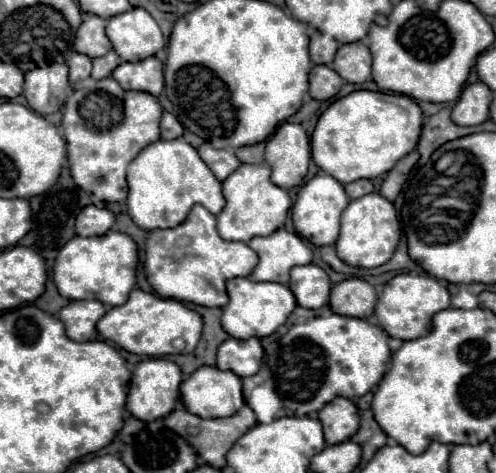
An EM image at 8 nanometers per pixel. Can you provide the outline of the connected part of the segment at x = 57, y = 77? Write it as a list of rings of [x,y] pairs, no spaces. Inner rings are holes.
[[[50,64],[26,72],[24,98],[38,114],[54,114],[68,96],[68,66]]]

